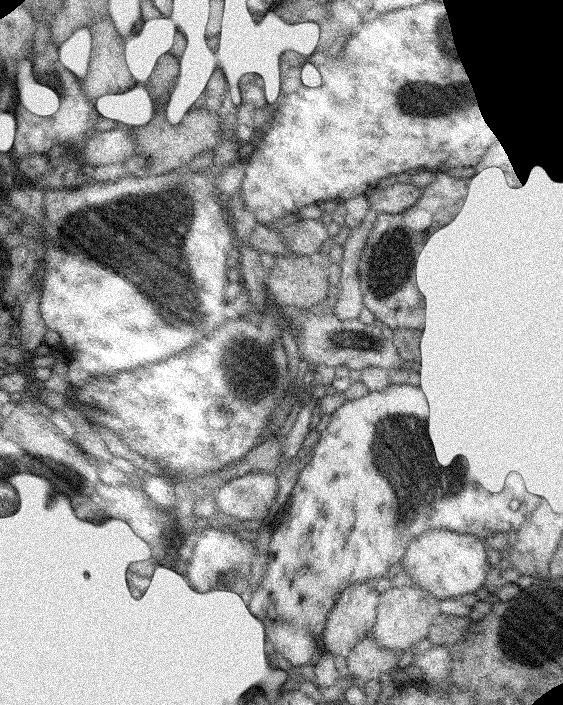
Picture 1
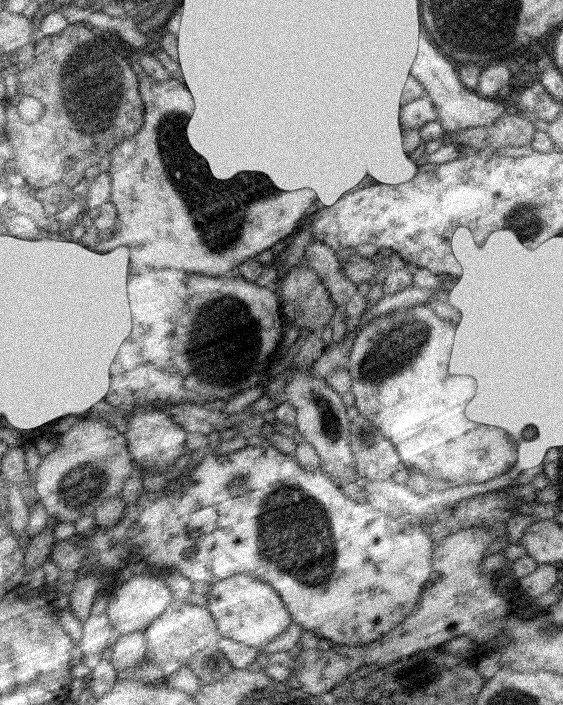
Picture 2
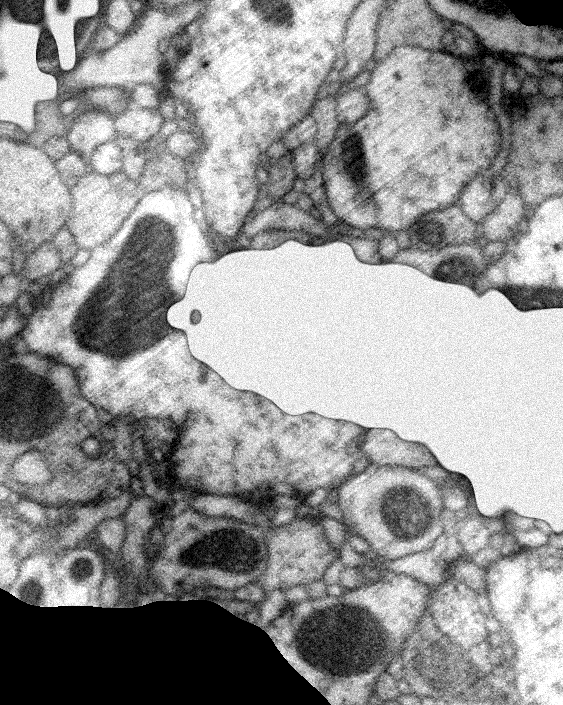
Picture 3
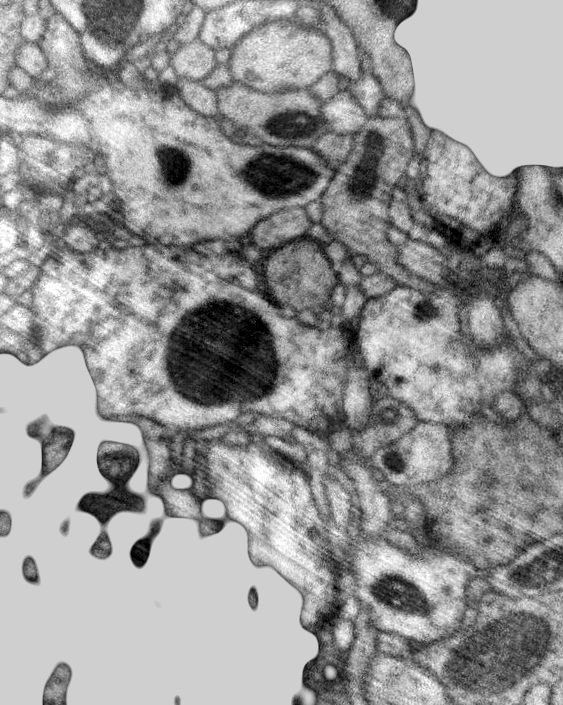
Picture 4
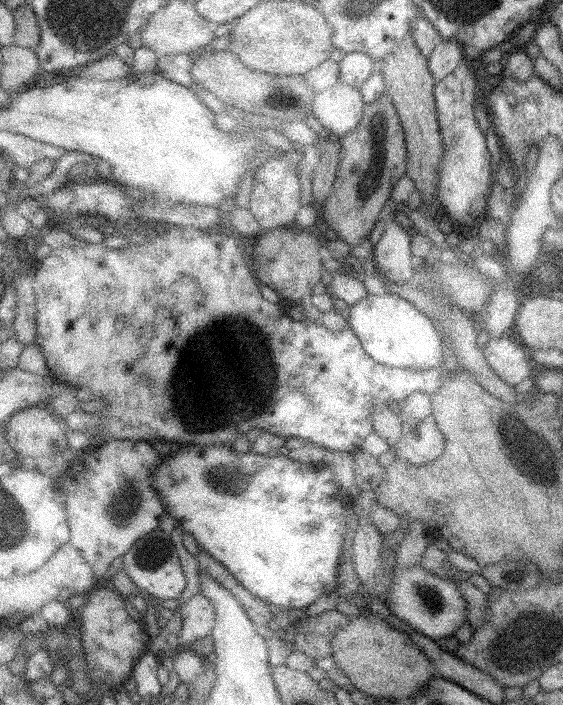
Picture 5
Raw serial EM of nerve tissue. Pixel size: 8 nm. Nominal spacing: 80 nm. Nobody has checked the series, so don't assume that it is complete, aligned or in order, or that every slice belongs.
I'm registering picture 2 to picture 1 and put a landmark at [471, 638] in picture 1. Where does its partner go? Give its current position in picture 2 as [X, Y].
[219, 683]

